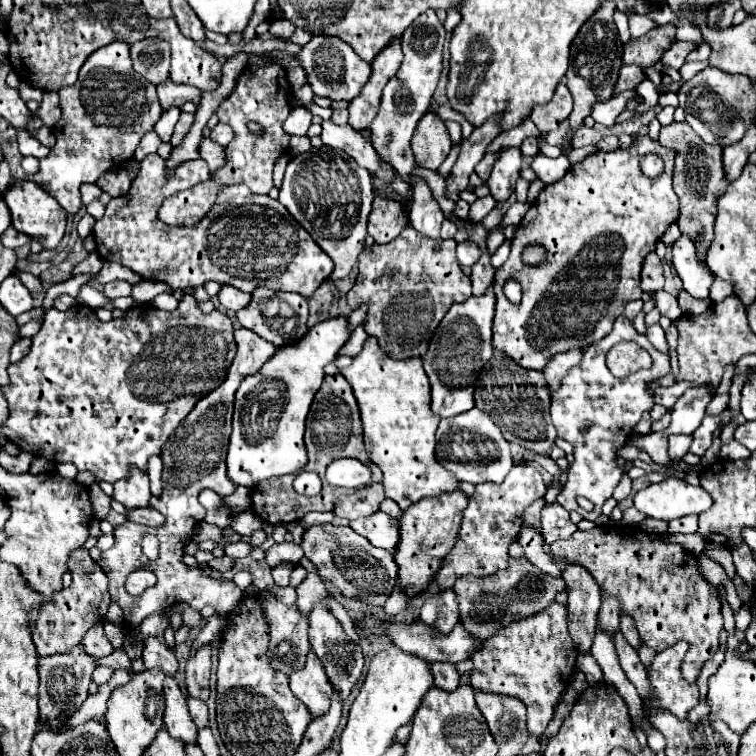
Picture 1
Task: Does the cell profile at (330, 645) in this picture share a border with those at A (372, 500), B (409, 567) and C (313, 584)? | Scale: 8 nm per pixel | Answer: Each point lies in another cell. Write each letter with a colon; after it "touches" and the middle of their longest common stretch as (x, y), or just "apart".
A: apart
B: apart
C: touches (313, 605)

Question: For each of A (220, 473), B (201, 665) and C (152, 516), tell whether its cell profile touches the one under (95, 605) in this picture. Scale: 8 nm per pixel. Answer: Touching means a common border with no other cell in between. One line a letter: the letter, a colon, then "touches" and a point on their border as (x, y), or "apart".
A: touches (108, 581)
B: apart
C: apart

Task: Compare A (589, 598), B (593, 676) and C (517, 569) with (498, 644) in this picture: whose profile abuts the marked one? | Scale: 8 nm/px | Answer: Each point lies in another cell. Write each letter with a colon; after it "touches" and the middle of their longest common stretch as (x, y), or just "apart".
A: touches (569, 631)
B: touches (575, 659)
C: touches (519, 620)

